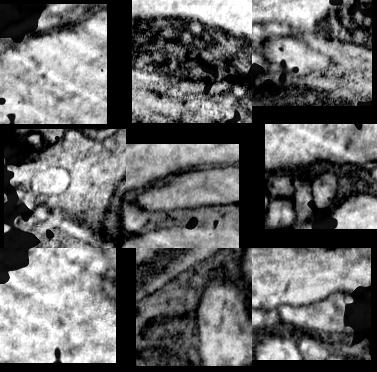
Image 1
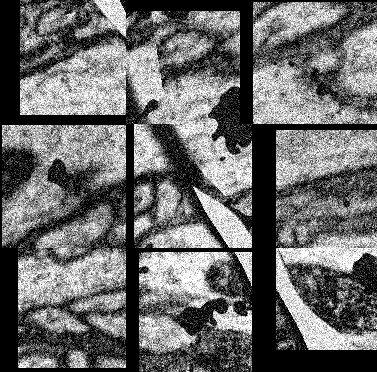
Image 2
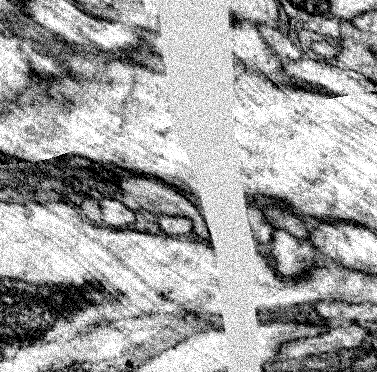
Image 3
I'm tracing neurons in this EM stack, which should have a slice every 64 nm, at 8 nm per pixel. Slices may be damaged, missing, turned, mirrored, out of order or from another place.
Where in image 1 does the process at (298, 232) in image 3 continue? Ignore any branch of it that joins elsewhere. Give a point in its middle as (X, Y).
(279, 185)

